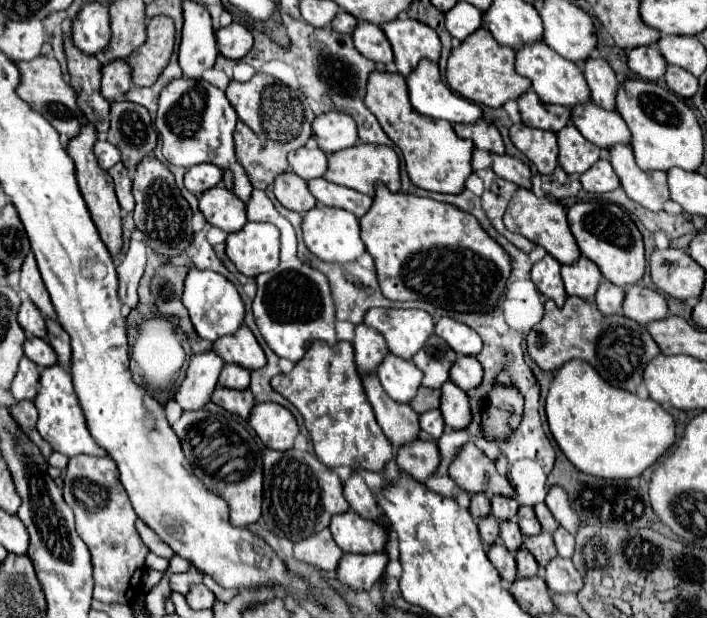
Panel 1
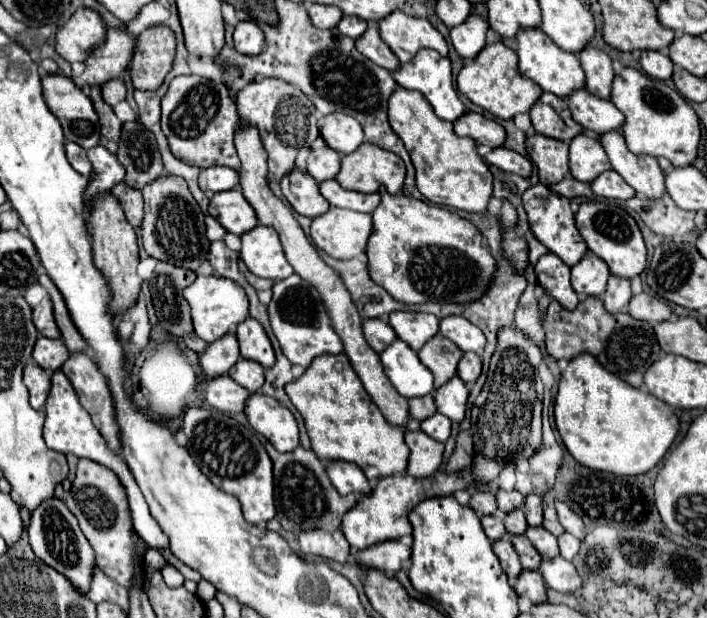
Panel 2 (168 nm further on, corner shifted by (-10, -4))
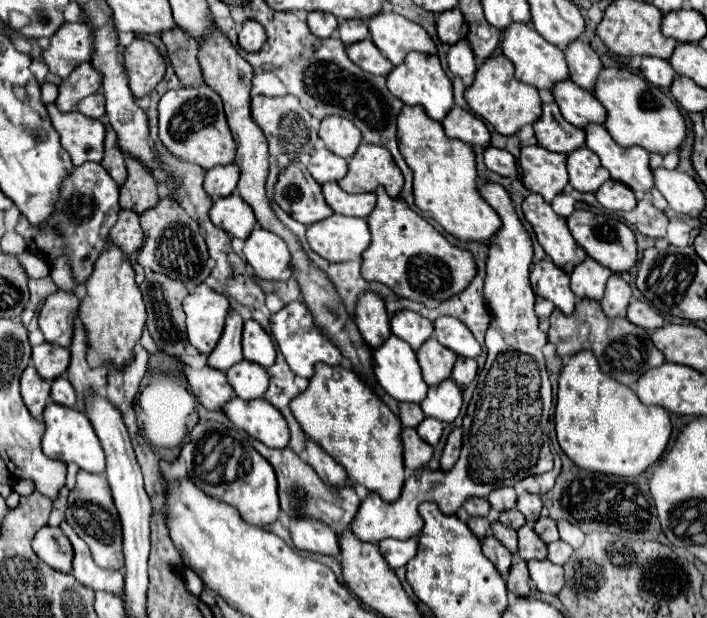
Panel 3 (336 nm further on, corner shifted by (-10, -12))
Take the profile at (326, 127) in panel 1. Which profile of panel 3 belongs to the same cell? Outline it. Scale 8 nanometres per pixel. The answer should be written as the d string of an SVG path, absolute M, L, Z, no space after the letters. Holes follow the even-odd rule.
M328 116L322 120L322 126L318 130L318 136L324 140L326 148L342 158L350 158L356 148L360 146L360 132L350 120L340 118L340 116Z

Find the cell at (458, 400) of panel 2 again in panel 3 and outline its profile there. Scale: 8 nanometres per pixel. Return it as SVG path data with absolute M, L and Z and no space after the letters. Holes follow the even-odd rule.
M444 380L442 384L428 390L428 396L422 400L420 406L426 416L450 424L460 414L462 390L452 380Z

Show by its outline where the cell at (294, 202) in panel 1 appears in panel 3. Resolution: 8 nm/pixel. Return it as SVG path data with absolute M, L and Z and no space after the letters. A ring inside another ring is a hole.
M298 160L290 162L280 172L274 188L274 202L306 226L334 214L322 196L322 188Z

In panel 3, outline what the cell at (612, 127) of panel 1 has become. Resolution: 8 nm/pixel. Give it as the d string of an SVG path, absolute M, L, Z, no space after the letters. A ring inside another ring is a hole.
M566 80L566 84L558 84L552 94L566 122L578 128L606 122L606 110L598 102L598 98L590 92L582 92L582 88L578 88L572 80Z

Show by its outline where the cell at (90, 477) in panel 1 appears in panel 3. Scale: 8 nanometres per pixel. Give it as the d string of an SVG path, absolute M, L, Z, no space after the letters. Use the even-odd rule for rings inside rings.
M84 470L78 472L76 488L68 496L66 522L90 546L92 558L98 566L108 568L108 570L120 570L124 566L122 526L120 526L120 520L118 520L118 510L114 508L114 502L112 502L112 492L110 492L106 476L90 474L90 472L84 472Z

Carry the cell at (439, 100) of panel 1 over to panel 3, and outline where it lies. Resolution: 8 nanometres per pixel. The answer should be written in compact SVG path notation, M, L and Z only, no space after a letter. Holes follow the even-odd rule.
M410 52L404 58L404 62L400 66L396 66L388 74L388 88L404 104L420 104L420 106L424 106L426 114L436 122L442 122L446 118L446 114L452 110L452 106L454 106L452 82L446 76L446 72L442 70L442 64L440 64L438 56L426 56L426 54L420 54L420 52Z

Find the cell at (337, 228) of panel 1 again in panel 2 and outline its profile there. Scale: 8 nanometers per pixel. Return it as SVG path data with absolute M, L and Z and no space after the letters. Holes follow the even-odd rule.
M330 208L312 220L310 236L314 244L332 258L348 260L366 250L372 232L372 216L354 210Z

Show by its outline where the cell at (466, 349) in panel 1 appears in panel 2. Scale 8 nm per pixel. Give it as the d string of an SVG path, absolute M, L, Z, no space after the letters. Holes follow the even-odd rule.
M446 316L440 320L440 334L450 338L462 352L480 354L486 346L482 330L462 316Z

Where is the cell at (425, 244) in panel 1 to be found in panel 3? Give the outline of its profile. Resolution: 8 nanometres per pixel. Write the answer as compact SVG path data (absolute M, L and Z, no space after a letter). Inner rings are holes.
M378 188L376 194L376 208L368 216L372 242L362 254L362 278L386 284L396 296L420 302L426 308L436 308L440 302L464 292L478 274L472 252L450 244L404 200L390 198L384 188Z

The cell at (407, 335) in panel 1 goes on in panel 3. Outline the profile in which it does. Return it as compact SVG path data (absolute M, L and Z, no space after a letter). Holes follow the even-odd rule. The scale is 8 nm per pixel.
M400 310L390 320L392 334L402 338L412 346L412 350L418 350L434 332L434 324L428 318L422 318L416 312Z

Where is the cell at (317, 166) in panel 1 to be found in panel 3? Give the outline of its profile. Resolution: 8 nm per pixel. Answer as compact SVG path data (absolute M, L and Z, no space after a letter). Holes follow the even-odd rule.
M322 148L316 150L308 162L308 172L312 174L312 178L318 184L326 184L326 182L338 182L342 176L346 176L348 172L348 162L340 156L336 156L334 152Z

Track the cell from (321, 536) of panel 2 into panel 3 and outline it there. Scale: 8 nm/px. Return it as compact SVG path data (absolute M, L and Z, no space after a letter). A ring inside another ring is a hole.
M290 520L290 534L298 550L318 552L326 556L340 554L338 536L318 520Z

